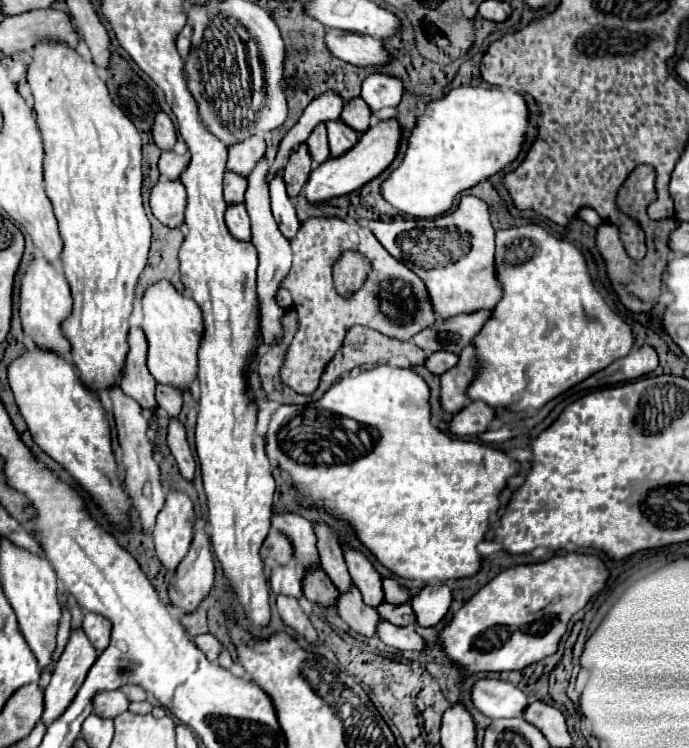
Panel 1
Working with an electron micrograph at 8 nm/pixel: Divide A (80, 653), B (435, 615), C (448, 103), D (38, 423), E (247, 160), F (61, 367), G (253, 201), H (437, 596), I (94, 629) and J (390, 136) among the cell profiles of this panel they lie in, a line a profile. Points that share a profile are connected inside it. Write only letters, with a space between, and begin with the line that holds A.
A
B H
C
D F
E
G
I
J

